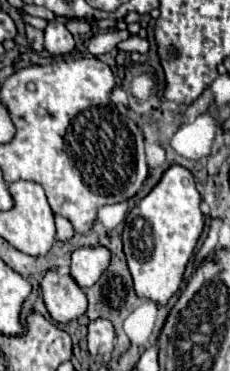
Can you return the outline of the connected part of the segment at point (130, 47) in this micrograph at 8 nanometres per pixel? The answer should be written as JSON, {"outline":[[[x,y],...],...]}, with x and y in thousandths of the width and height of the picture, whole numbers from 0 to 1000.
{"outline":[[[574,97],[574,102],[557,102],[548,113],[522,113],[513,129],[522,129],[522,135],[548,135],[548,140],[635,146],[643,129],[652,129],[652,119],[643,119],[643,108],[617,108],[617,102],[600,102],[600,97]]]}

